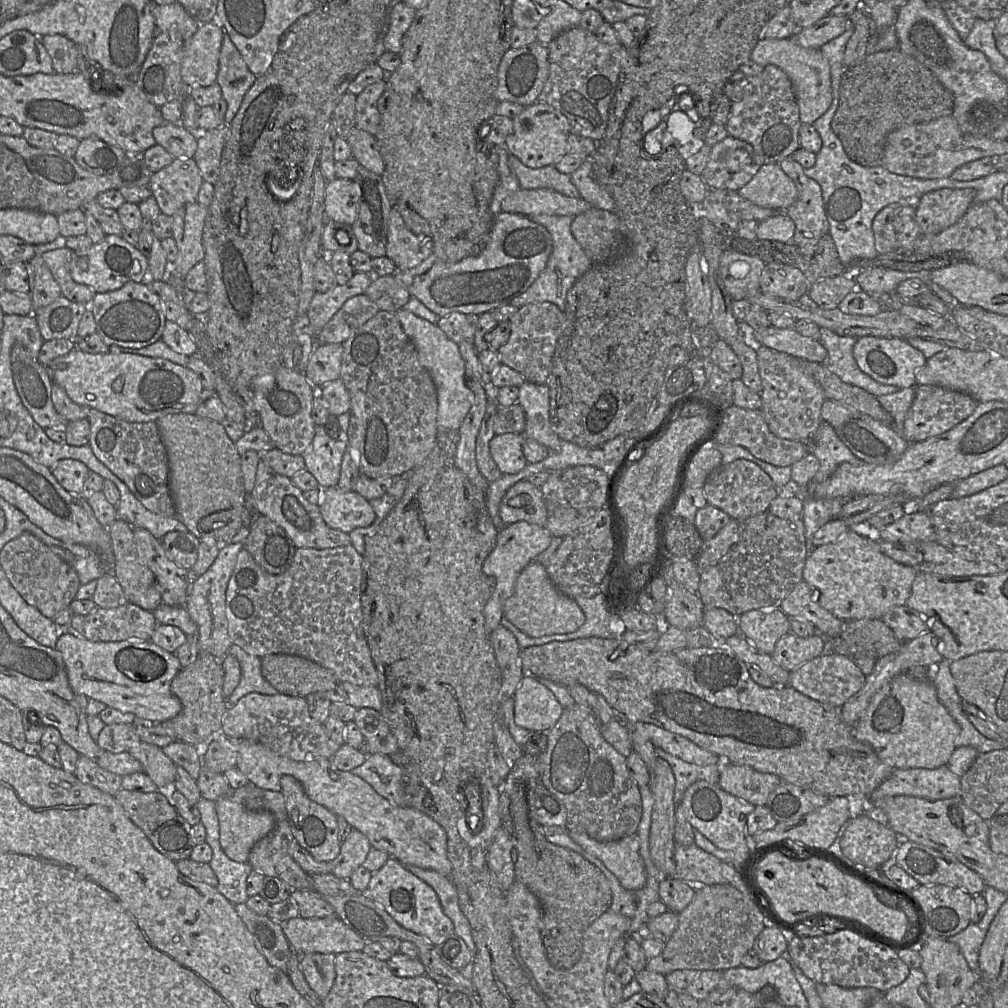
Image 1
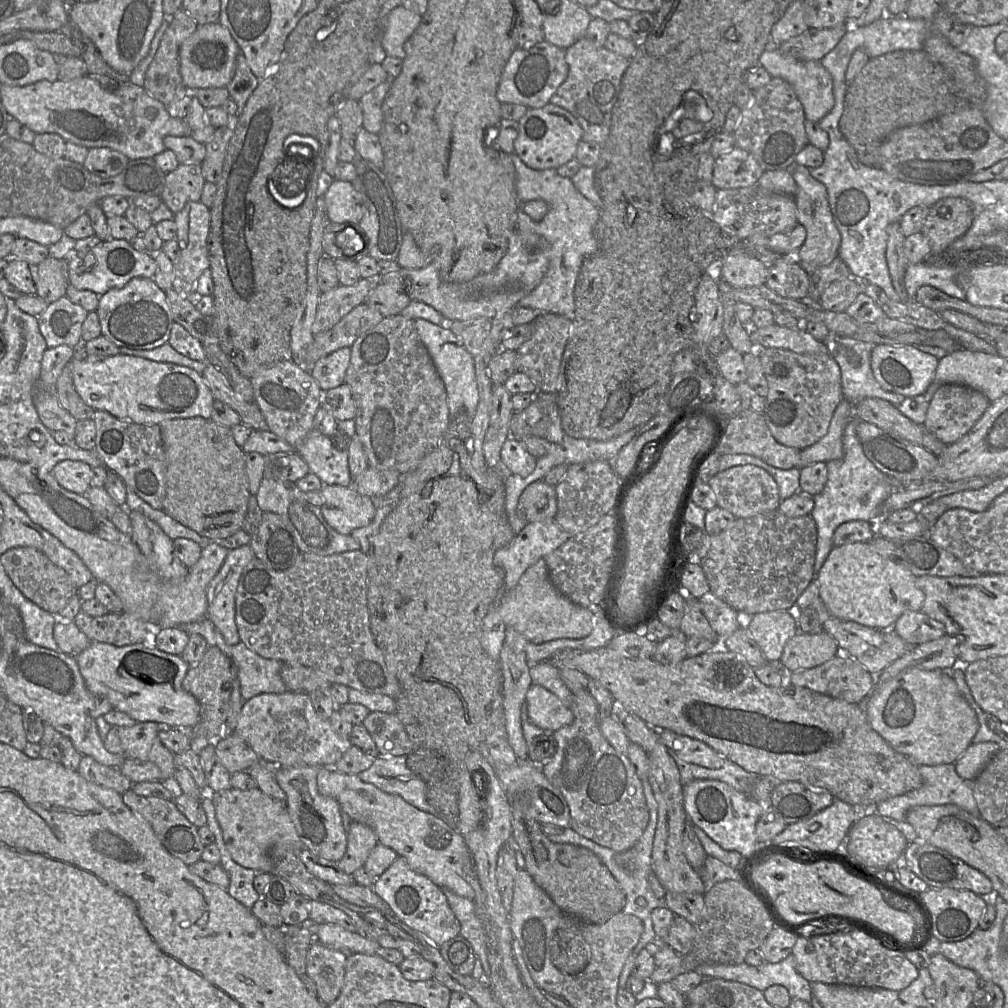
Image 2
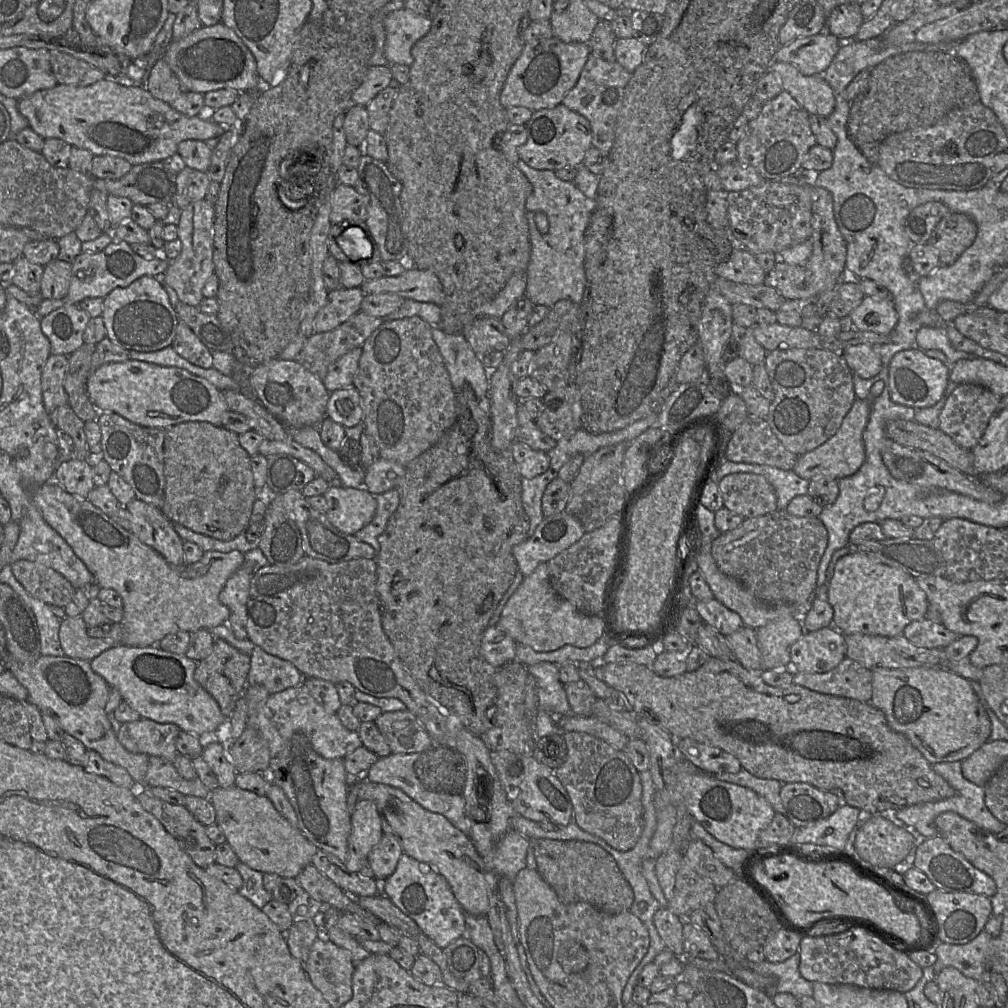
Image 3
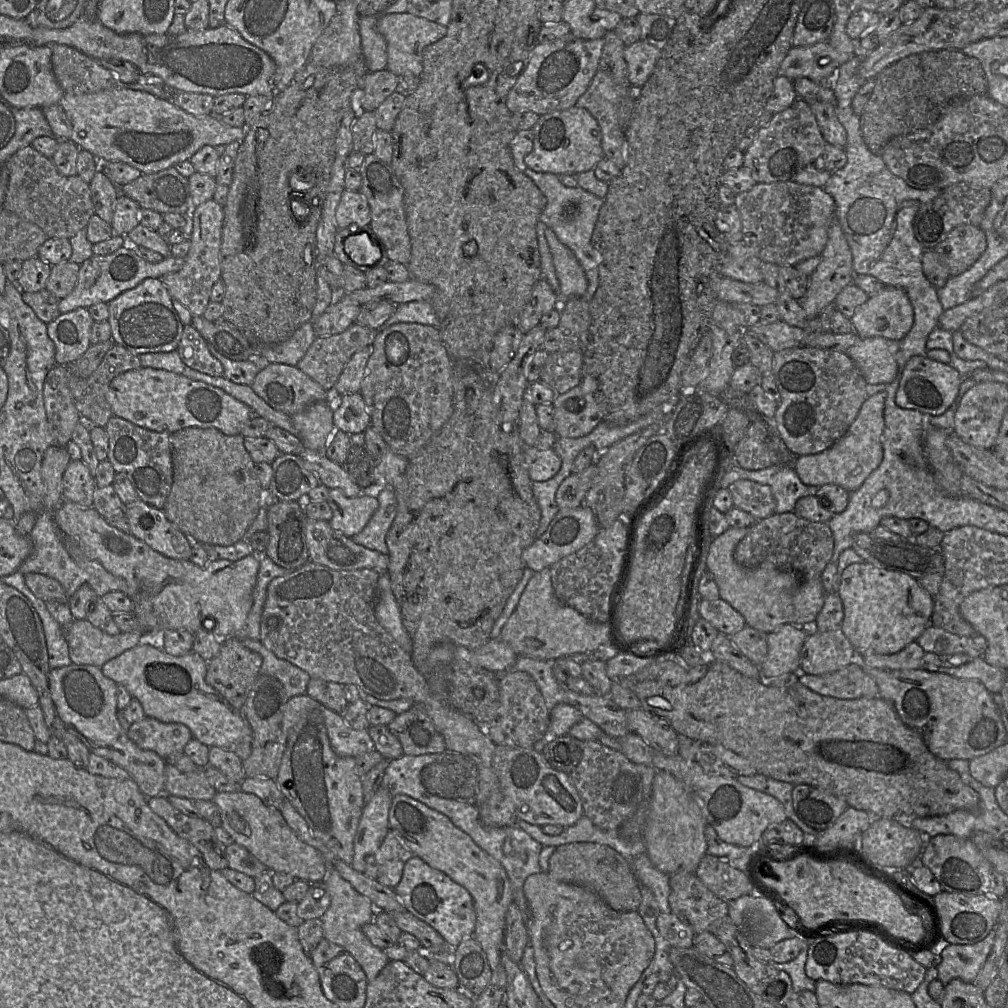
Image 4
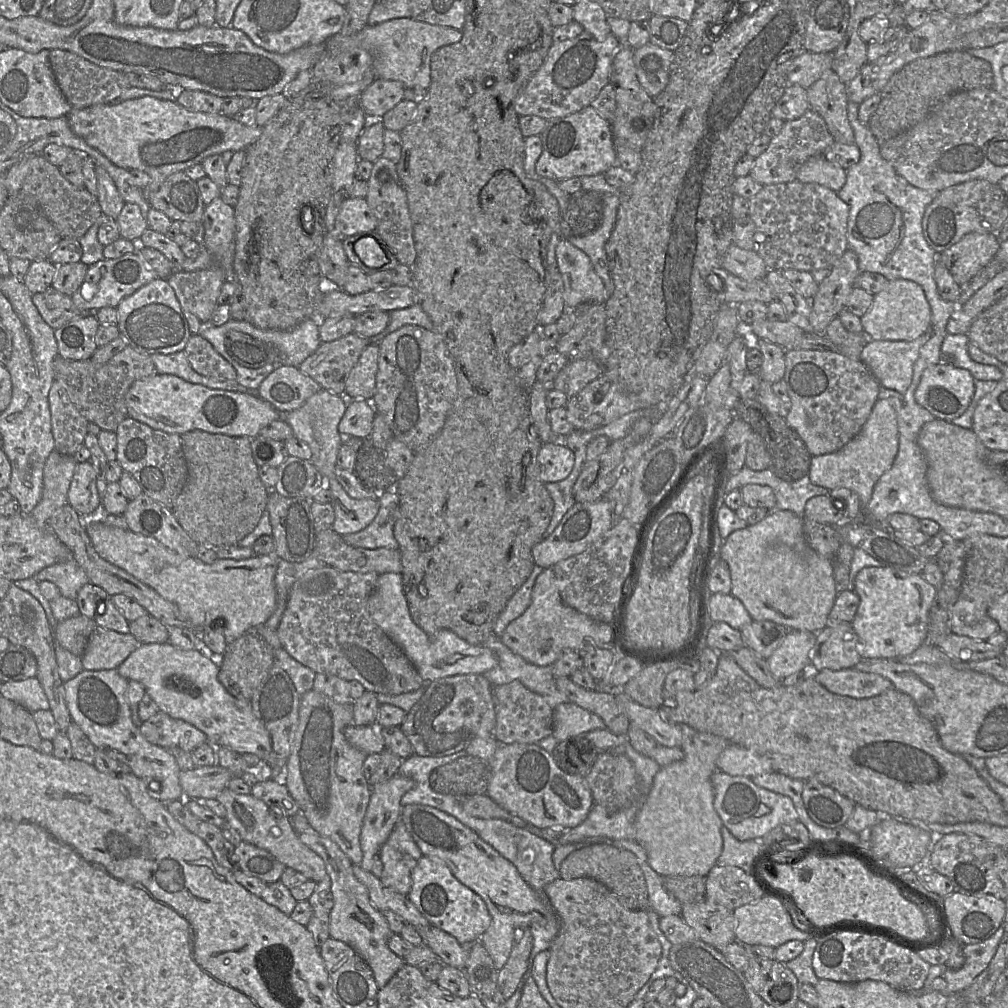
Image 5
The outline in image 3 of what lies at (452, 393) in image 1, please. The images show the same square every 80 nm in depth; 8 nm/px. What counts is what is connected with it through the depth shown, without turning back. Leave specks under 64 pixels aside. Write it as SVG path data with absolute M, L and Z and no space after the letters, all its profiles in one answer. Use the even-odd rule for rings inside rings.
M432 326L432 336L444 359L455 392L470 386L477 398L489 398L490 371L479 360L462 334L448 334Z

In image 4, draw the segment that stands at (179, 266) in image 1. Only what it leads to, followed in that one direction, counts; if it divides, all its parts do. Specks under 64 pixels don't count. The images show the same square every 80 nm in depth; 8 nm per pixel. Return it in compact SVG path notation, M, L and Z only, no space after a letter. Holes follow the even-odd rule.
M210 199L195 207L190 215L192 232L188 237L190 249L182 268L161 278L172 298L186 306L193 316L203 316L213 285L221 279L220 248L223 227L223 206Z

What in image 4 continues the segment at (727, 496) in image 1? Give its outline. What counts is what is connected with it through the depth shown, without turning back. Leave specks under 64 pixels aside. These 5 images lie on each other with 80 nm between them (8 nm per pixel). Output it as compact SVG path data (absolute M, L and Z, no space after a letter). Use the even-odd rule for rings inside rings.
M741 479L732 483L730 491L734 507L750 513L757 520L775 514L776 501L768 485Z

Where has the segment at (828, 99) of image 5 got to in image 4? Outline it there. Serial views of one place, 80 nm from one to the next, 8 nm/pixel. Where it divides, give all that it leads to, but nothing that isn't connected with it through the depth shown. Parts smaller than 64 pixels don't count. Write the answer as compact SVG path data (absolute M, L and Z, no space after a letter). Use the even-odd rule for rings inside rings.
M812 101L809 105L826 142L844 148L847 142L847 132L837 117L836 104Z

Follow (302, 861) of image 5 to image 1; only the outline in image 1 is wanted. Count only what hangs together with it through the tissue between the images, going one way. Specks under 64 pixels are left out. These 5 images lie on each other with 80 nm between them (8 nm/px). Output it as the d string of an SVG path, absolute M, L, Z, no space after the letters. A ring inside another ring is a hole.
M261 789L260 797L265 802L266 809L251 811L241 803L236 802L230 794L215 802L215 810L219 821L219 840L225 854L233 861L248 863L249 854L254 845L268 835L278 821L287 820L285 799L281 792Z

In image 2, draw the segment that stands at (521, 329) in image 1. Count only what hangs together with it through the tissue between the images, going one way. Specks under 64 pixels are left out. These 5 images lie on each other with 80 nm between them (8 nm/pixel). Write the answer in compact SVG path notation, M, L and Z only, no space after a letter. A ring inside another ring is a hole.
M541 313L533 322L529 340L517 349L517 371L525 373L538 387L537 392L555 393L564 349L571 335L573 320L563 315Z

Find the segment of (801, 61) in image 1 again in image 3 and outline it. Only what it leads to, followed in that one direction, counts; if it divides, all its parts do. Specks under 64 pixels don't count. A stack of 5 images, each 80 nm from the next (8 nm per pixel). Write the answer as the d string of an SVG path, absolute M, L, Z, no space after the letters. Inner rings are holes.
M775 60L770 71L778 75L783 89L811 115L828 117L835 108L835 97L823 75L804 75L794 65Z

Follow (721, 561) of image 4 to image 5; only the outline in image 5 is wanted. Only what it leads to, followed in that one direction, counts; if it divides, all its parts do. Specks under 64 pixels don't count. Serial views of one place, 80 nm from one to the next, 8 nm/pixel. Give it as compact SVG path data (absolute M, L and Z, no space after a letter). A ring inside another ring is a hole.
M773 510L756 525L732 532L721 546L720 556L730 570L731 592L738 598L755 621L771 621L789 629L817 633L828 625L837 585L834 579L833 560L822 557L806 543L804 519L791 511Z

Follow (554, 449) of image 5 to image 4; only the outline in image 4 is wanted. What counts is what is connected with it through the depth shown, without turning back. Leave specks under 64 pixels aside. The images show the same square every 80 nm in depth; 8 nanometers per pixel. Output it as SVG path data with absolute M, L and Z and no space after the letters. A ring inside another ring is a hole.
M525 446L523 455L530 478L533 481L548 480L556 475L561 468L561 458L553 447L537 449Z

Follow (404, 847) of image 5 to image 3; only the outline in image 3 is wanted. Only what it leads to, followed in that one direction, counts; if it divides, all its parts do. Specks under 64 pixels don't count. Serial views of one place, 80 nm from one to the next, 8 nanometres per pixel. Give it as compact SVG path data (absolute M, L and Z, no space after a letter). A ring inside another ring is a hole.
M385 834L367 858L375 879L379 882L387 880L395 872L403 854L403 848L397 838L391 834Z

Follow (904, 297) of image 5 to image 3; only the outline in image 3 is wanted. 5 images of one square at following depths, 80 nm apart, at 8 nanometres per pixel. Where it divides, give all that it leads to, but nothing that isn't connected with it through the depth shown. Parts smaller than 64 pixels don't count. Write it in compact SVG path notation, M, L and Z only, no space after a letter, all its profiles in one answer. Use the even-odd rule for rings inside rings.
M865 295L861 304L850 313L848 319L842 320L844 320L845 325L861 331L890 335L898 323L898 313L893 299L880 299Z

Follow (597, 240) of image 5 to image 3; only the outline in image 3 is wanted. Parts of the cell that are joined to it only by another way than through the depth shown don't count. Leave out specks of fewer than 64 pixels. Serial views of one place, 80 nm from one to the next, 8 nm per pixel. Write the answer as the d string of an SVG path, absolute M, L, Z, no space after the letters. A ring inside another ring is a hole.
M519 159L516 166L533 186L527 198L526 209L531 242L531 259L528 265L525 296L535 305L551 307L560 300L580 304L586 287L585 233L596 209L596 200L586 197L572 181L557 177L553 170L537 170ZM536 212L544 212L549 230L542 234L534 220Z

